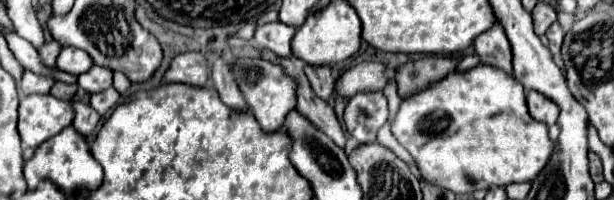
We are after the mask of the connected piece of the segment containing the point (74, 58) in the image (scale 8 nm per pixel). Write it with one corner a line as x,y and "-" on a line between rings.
62,48
60,54
58,54
58,68
68,72
68,74
74,74
74,76
80,76
84,74
86,70
92,68
92,58
88,58
88,54
84,50
76,50
76,48

